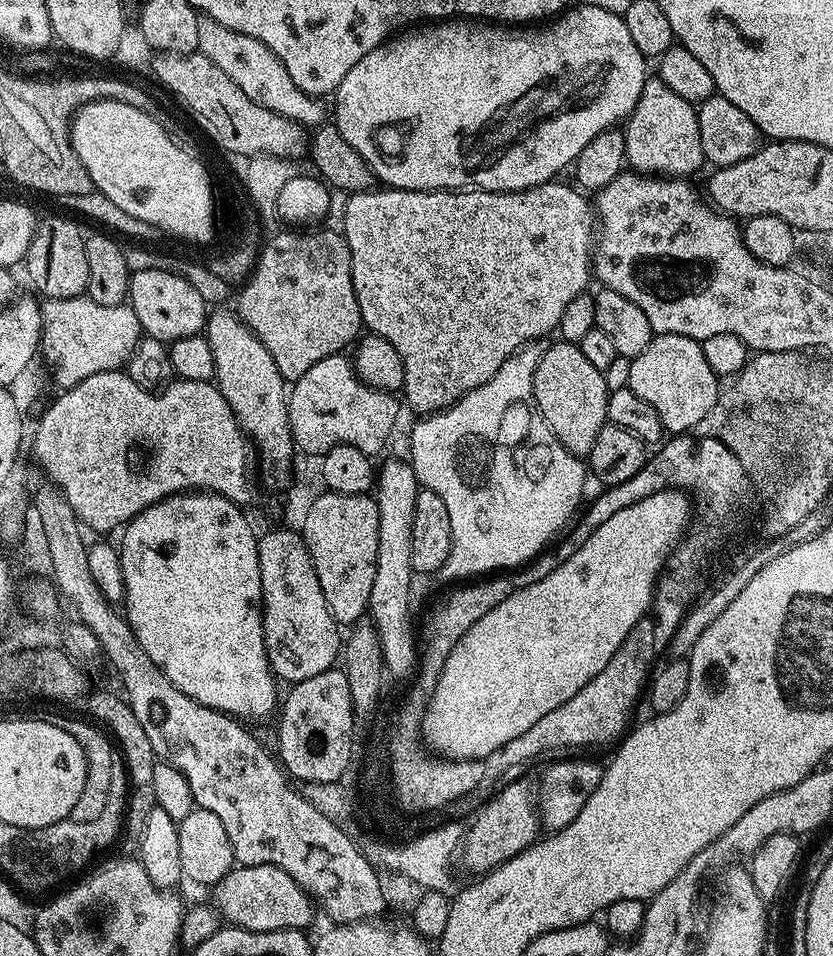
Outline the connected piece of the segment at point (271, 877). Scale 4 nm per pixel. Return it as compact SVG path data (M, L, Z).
M259 864L258 866L233 867L217 884L214 885L216 900L214 907L229 925L245 928L251 932L269 932L294 928L307 929L307 924L312 920L314 901L286 870L273 864Z

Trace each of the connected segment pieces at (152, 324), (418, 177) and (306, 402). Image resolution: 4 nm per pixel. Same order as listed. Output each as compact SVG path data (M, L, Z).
M138 270L131 273L127 303L134 310L134 314L138 314L141 329L147 335L165 342L201 335L210 315L209 305L186 278L166 270Z
M584 2L575 8L569 7L563 14L541 23L539 26L509 26L503 22L485 22L479 18L444 18L439 22L424 22L409 27L384 41L362 62L358 62L342 78L336 87L336 129L362 154L362 158L372 167L373 177L381 185L389 188L405 188L411 192L439 192L441 190L483 190L485 192L524 192L539 184L557 179L564 167L575 165L579 154L590 142L608 129L615 129L638 106L638 96L642 94L644 81L650 72L645 56L630 39L630 30L619 12L602 10Z
M337 354L314 362L302 378L291 385L287 393L288 421L292 443L308 456L322 458L334 446L353 444L362 454L373 458L388 444L402 404L393 393L362 382L356 374L353 361L347 355Z

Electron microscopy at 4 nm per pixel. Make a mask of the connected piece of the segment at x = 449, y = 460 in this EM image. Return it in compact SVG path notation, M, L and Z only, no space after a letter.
M536 346L521 348L509 360L502 362L498 374L494 374L494 378L490 378L490 382L470 390L470 394L463 396L457 404L452 404L443 412L434 412L431 416L415 421L417 424L412 428L412 437L408 440L406 456L416 475L416 483L420 488L434 490L434 494L438 494L438 498L442 498L442 503L446 505L446 511L450 513L450 538L452 539L450 558L446 558L446 562L441 566L438 573L439 579L452 580L448 582L464 582L469 578L480 578L485 574L499 573L496 572L499 568L516 570L527 565L565 531L566 525L577 515L578 509L581 507L580 499L584 496L584 472L586 476L585 461L581 457L575 456L573 452L568 452L566 446L562 446L562 442L558 442L558 438L552 433L550 426L544 424L544 419L534 398L532 383L534 382L534 370L540 361L540 353L541 349Z

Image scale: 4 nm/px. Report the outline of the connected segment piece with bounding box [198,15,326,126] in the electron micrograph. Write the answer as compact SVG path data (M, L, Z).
M198 15L198 51L210 58L210 62L214 62L214 66L218 66L218 70L222 70L222 74L226 74L226 78L230 78L230 82L250 98L250 102L258 102L258 106L274 110L274 114L282 114L282 118L290 118L305 126L325 123L324 108L320 105L323 103L317 97L298 90L298 86L294 86L294 78L286 74L286 66L282 66L270 46L258 42L258 38L246 40L242 33L214 22L214 18Z

